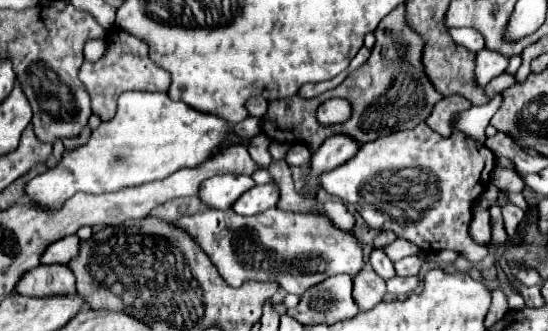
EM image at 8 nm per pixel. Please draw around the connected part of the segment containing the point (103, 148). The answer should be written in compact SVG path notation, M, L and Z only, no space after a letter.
M125 92L117 100L115 116L109 122L101 122L99 128L91 132L87 144L63 150L61 160L47 172L35 176L25 190L37 208L57 212L65 200L77 192L117 192L129 186L163 180L179 168L199 166L219 150L227 132L253 138L261 134L261 120L249 116L243 122L229 126L225 120L197 112L185 102L171 100L163 92Z

